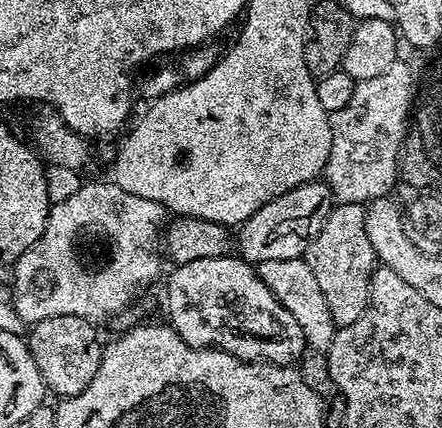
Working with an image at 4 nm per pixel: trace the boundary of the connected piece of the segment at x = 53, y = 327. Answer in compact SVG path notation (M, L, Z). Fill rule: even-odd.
M53 315L53 319L41 319L30 326L31 337L26 338L27 348L41 371L44 386L57 397L72 397L80 394L92 382L100 367L104 342L99 341L99 333L94 324L77 315Z

